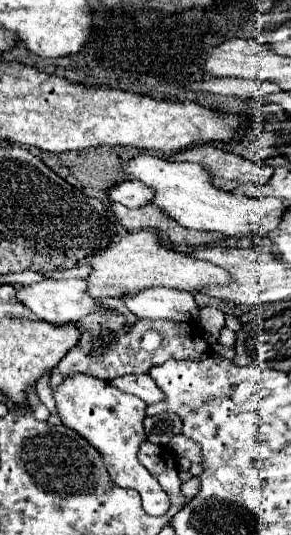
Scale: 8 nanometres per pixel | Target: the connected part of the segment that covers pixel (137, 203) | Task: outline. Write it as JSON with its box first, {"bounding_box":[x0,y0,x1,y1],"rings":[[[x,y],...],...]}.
{"bounding_box":[109,179,155,209],"rings":[[[131,179],[131,181],[123,181],[111,187],[109,199],[123,203],[129,209],[139,209],[139,207],[149,205],[155,199],[155,189],[149,189],[145,183]]]}

